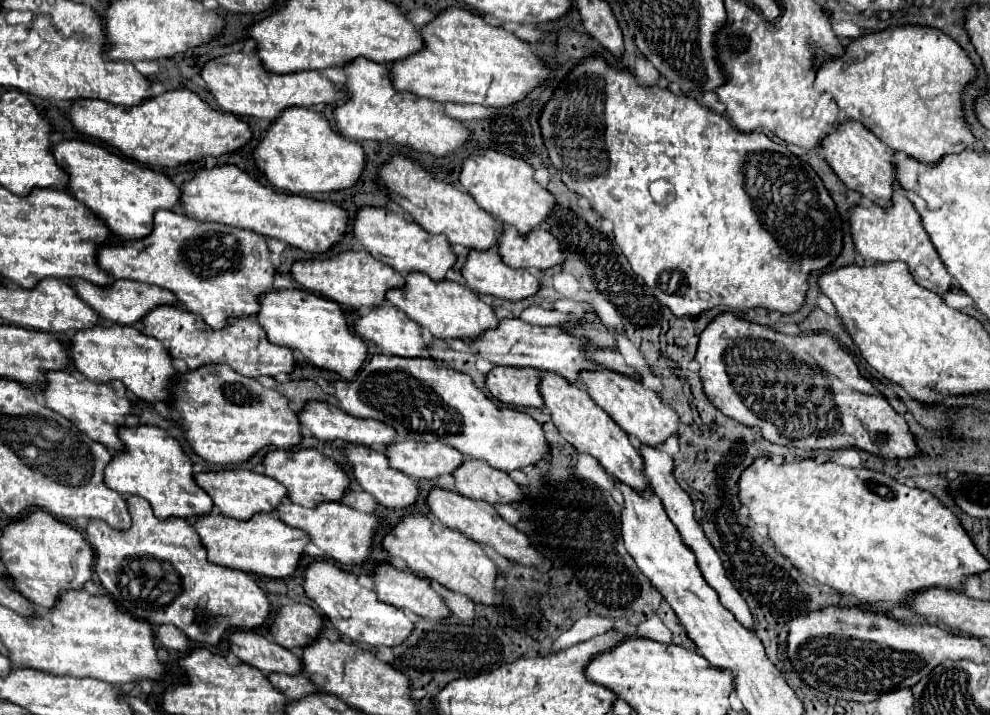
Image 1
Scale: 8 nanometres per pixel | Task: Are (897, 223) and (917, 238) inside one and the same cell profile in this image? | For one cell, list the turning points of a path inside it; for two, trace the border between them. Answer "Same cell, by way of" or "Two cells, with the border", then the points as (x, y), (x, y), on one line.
Same cell, by way of (913, 241)

